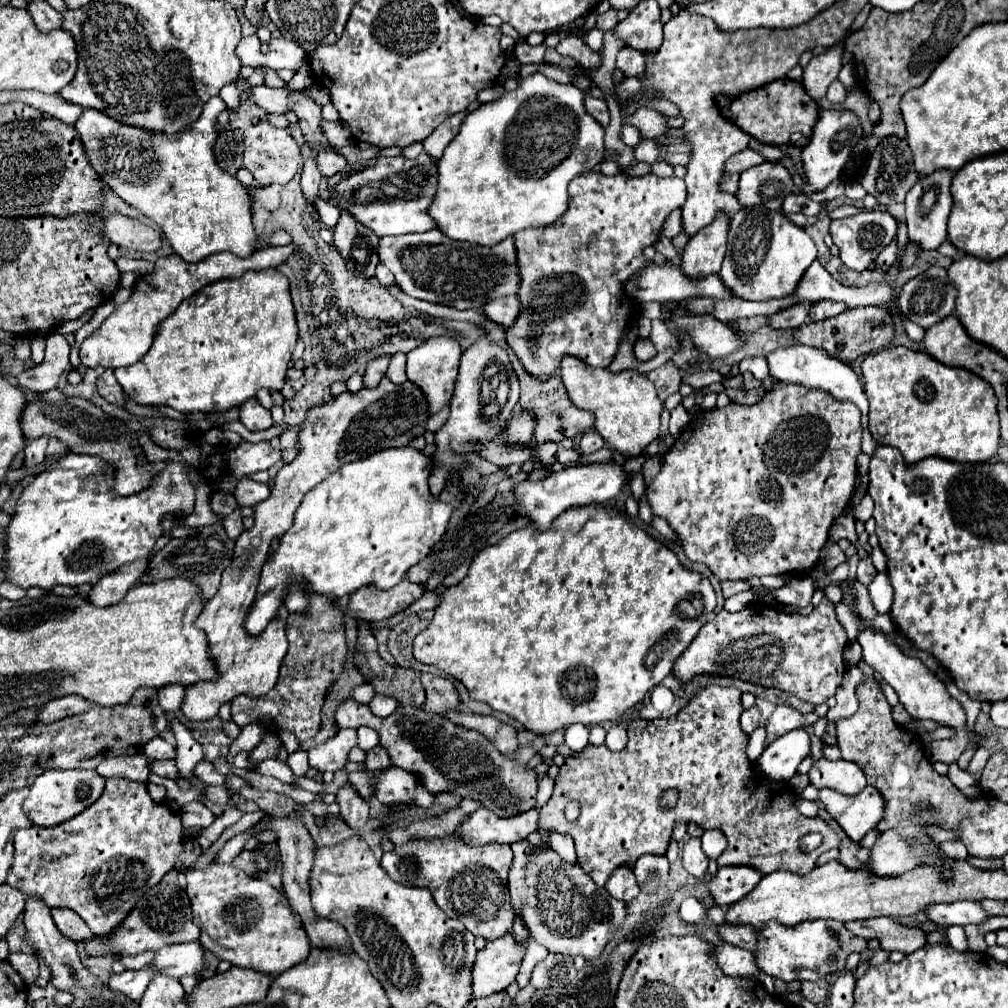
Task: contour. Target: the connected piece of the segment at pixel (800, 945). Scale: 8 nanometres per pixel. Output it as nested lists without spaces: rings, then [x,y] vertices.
[[[812,920],[800,922],[800,926],[780,926],[780,922],[768,922],[764,930],[756,930],[758,944],[754,952],[754,960],[758,970],[790,980],[810,980],[816,982],[828,972],[840,972],[846,964],[846,958],[852,952],[864,952],[866,940],[856,938],[852,932],[844,928],[842,922],[836,920]]]

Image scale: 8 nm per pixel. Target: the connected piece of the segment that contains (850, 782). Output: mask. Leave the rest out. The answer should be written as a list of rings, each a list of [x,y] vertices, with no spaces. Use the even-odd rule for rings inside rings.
[[[814,760],[808,778],[816,788],[832,788],[842,794],[860,794],[866,786],[866,778],[860,766],[848,760]]]

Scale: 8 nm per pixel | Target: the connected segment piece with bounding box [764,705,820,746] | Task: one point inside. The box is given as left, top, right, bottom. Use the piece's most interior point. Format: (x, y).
(785, 718)

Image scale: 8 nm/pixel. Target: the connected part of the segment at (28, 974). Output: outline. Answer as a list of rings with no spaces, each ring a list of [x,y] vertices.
[[[9,954],[8,962],[14,966],[14,970],[24,978],[27,986],[32,986],[38,978],[38,958],[34,954]]]

